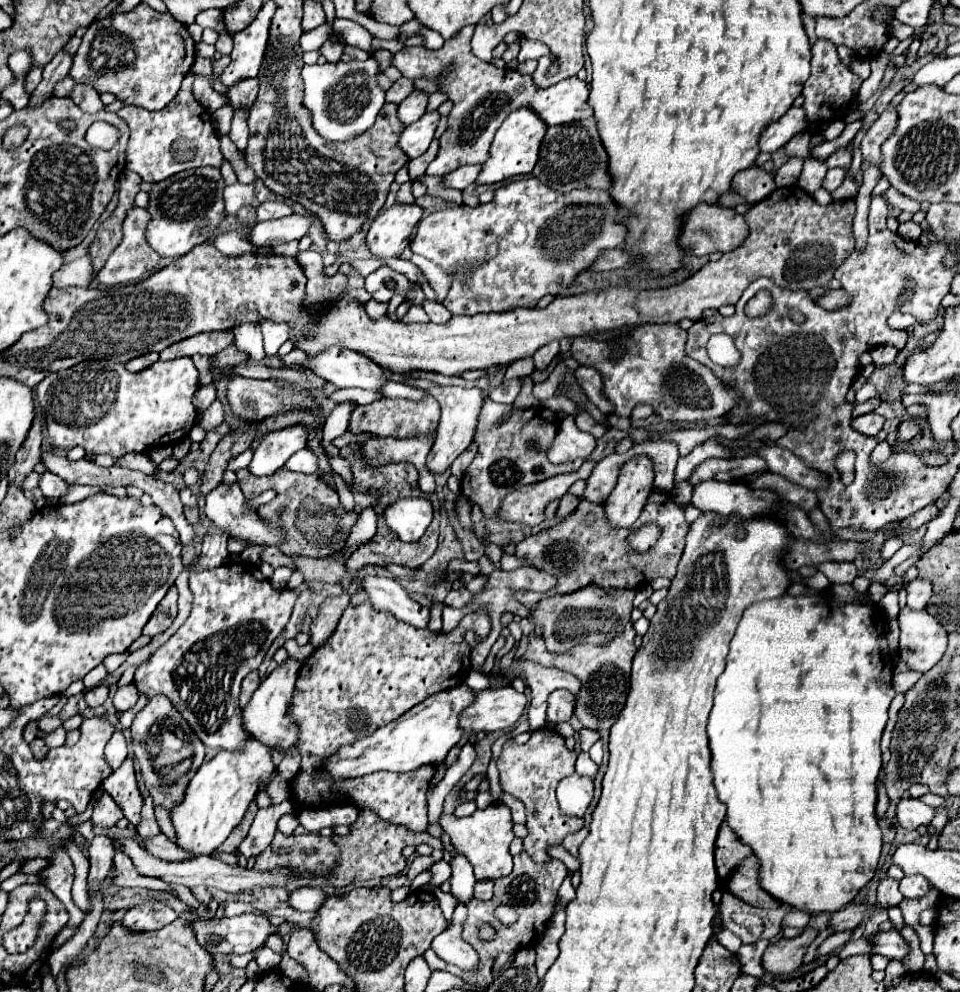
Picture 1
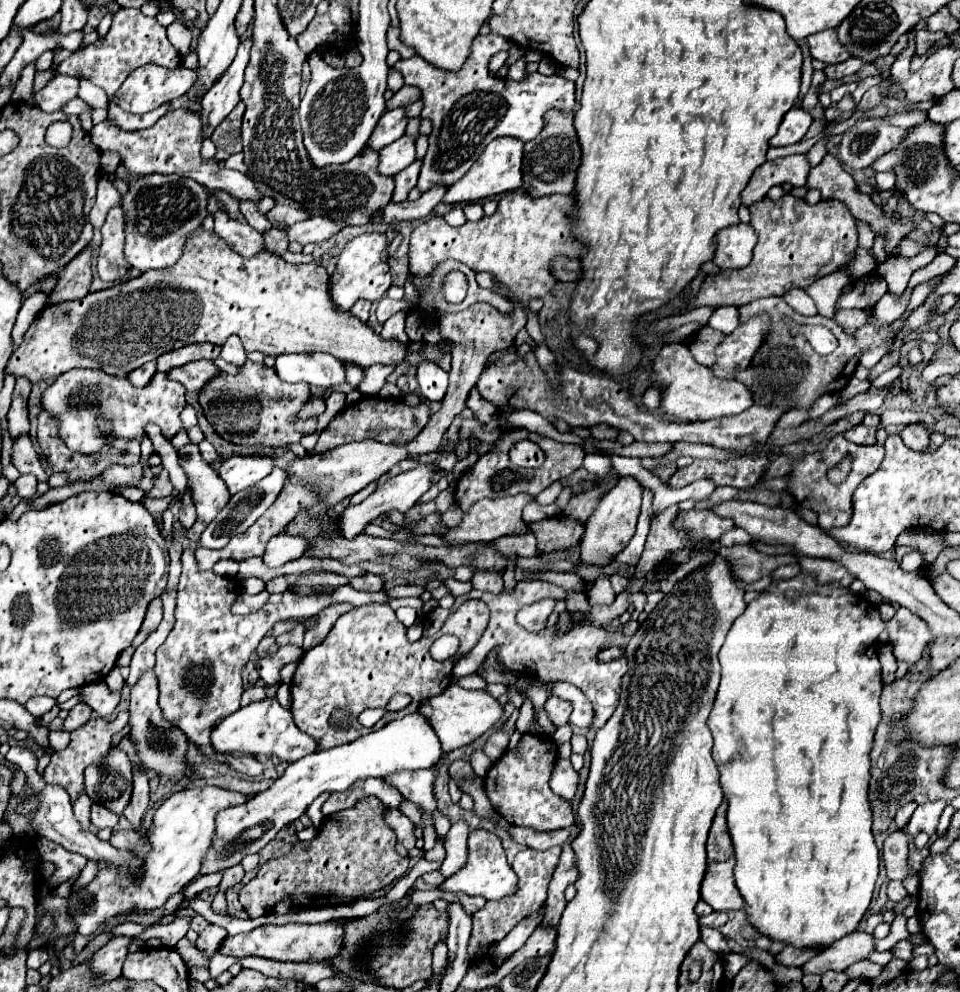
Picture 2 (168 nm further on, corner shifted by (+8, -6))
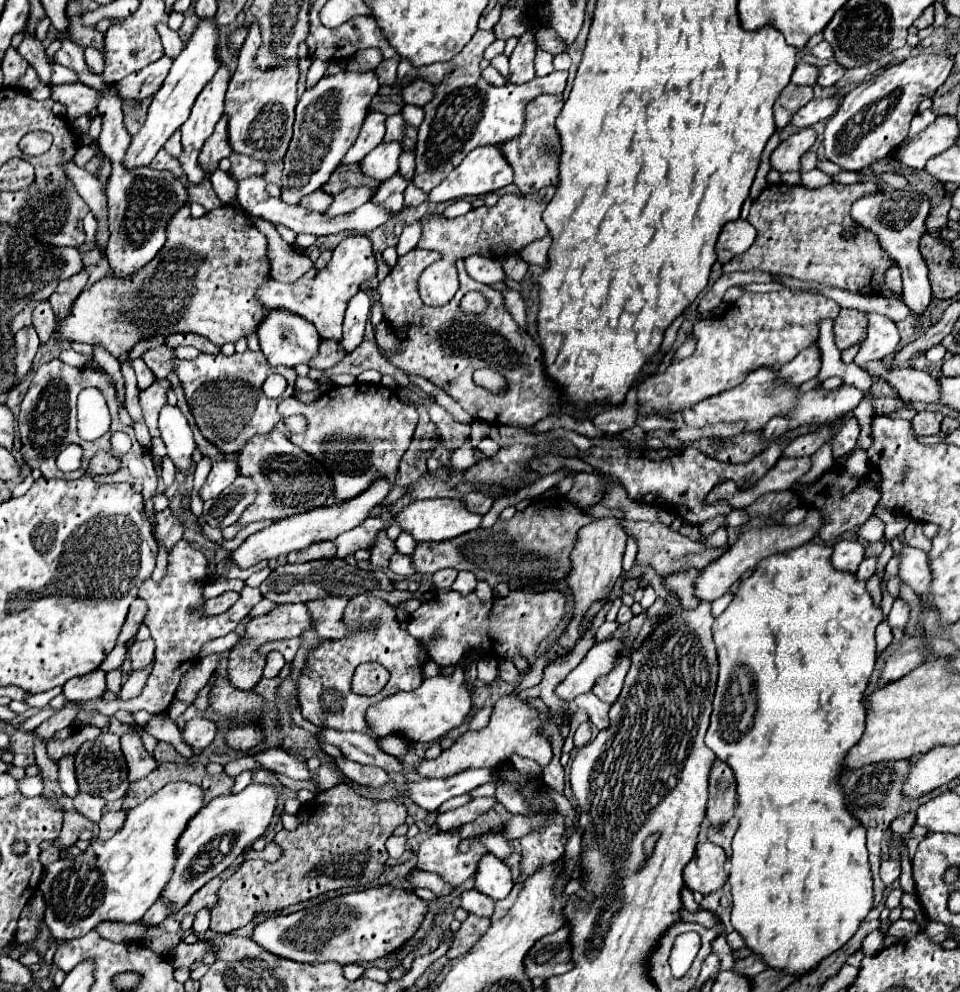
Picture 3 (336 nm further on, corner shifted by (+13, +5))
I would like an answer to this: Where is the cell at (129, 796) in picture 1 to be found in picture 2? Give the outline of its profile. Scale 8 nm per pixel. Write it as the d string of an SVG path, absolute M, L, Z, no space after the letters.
M118 748L110 750L106 764L86 768L84 784L92 802L120 816L132 794L132 766L128 756Z

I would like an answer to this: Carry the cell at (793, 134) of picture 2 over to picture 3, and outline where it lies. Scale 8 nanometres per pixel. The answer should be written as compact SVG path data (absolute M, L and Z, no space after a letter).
M829 97L829 99L813 99L809 101L805 107L801 107L795 115L793 115L793 121L791 125L803 129L803 127L811 127L819 121L825 121L829 117L835 115L839 107L839 99L835 97Z

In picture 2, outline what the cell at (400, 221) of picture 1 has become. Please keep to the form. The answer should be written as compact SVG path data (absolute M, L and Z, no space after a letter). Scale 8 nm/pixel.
M384 232L362 234L362 236L354 238L346 244L342 254L338 256L336 270L334 270L332 282L330 282L332 300L340 310L344 310L344 308L350 310L358 298L366 298L366 300L374 302L374 300L380 300L386 294L386 290L392 284L388 260L386 262L382 260L382 252L384 252L386 244L388 244L388 238L386 238Z

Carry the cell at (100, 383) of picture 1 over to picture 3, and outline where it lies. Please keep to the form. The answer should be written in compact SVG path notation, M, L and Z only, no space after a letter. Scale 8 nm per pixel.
M155 381L149 389L141 391L139 399L141 399L141 409L143 409L143 417L147 423L147 429L151 433L151 437L159 437L159 427L157 427L157 417L161 407L167 403L167 391L171 389L169 381Z

